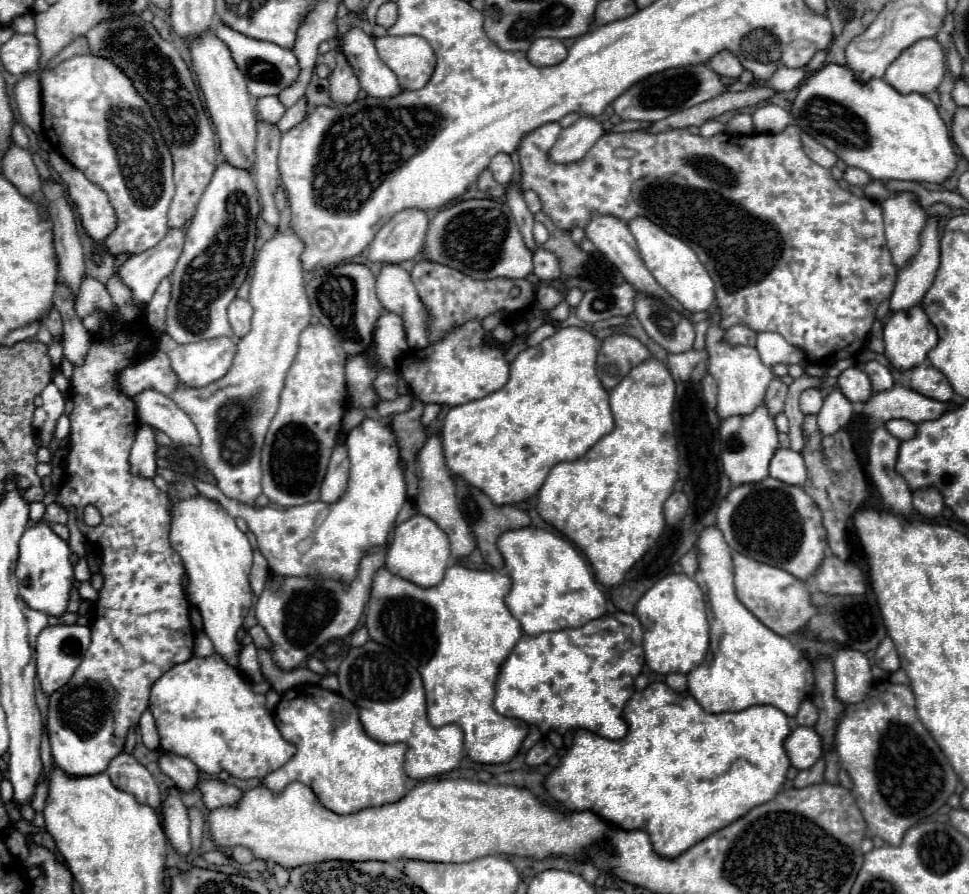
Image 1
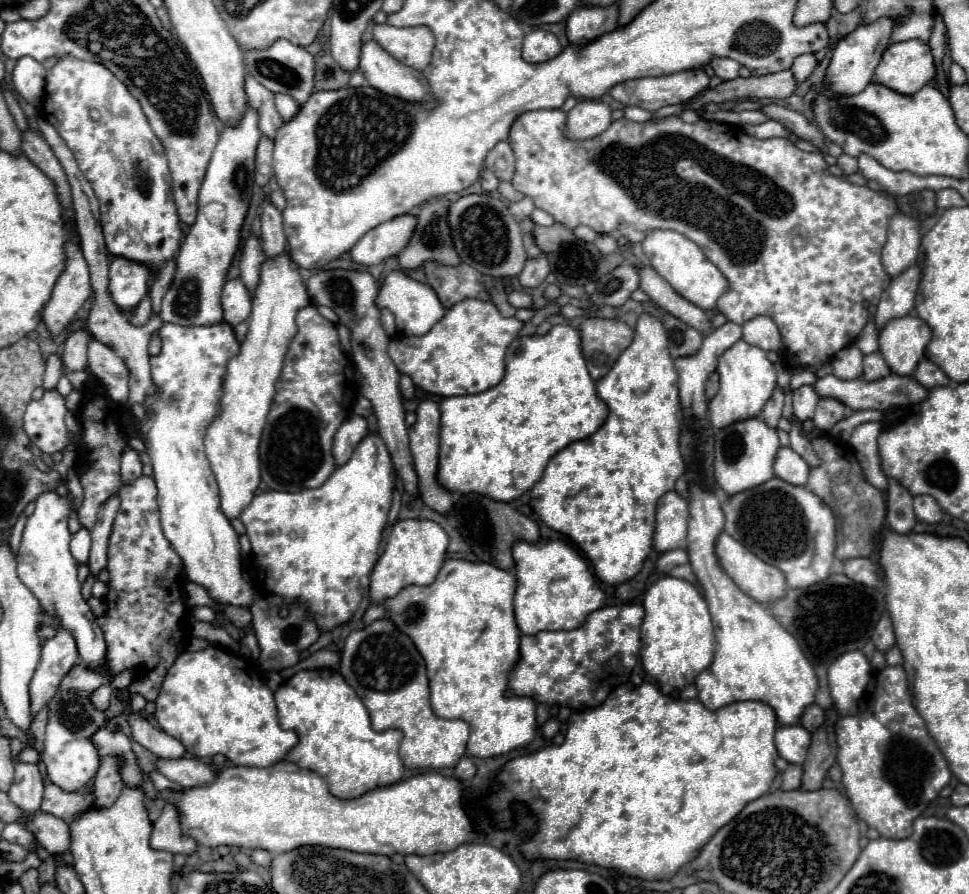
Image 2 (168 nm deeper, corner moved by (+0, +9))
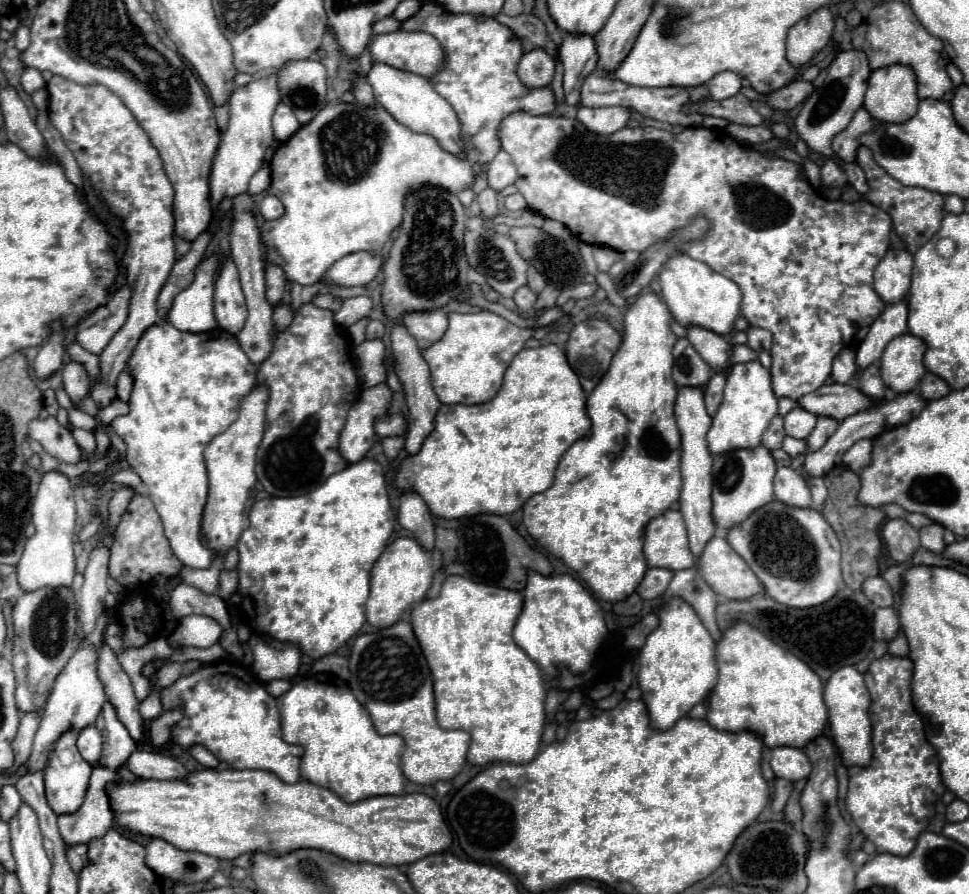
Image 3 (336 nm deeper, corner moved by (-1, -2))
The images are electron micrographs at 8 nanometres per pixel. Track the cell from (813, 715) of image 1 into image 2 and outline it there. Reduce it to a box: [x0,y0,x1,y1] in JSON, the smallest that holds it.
[800,704,824,732]

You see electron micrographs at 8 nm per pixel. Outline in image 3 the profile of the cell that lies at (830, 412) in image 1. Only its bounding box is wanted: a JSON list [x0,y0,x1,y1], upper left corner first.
[807,417,837,451]

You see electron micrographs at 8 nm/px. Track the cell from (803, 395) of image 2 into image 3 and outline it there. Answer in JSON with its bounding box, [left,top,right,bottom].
[785,407,817,439]

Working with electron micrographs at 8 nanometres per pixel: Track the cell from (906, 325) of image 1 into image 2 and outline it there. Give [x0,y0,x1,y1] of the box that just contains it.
[880,314,932,376]

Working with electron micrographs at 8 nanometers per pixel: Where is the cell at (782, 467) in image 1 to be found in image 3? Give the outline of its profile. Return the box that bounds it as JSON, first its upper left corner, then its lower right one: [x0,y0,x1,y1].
[775,467,811,507]

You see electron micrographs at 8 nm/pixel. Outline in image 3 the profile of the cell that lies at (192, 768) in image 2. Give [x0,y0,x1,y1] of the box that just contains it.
[123,749,187,779]

